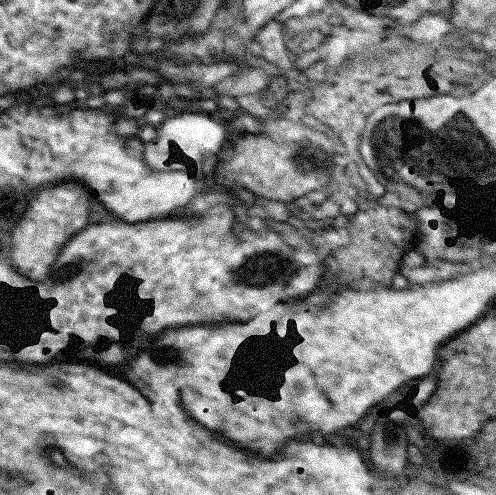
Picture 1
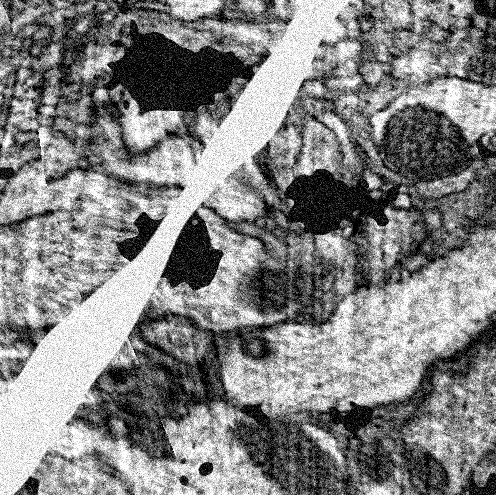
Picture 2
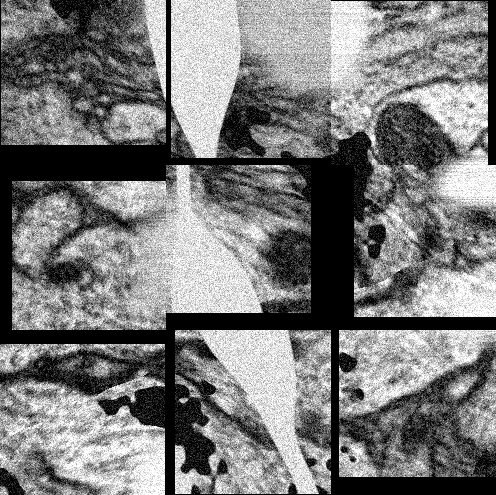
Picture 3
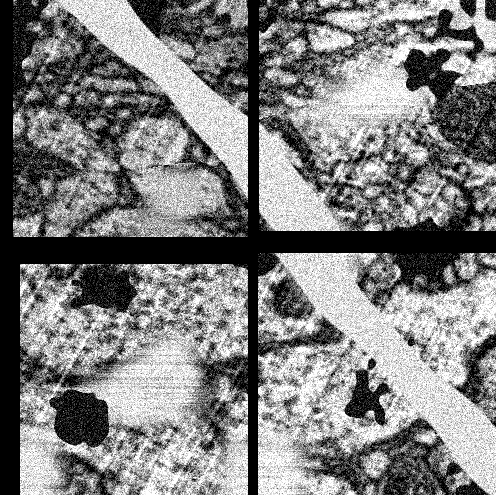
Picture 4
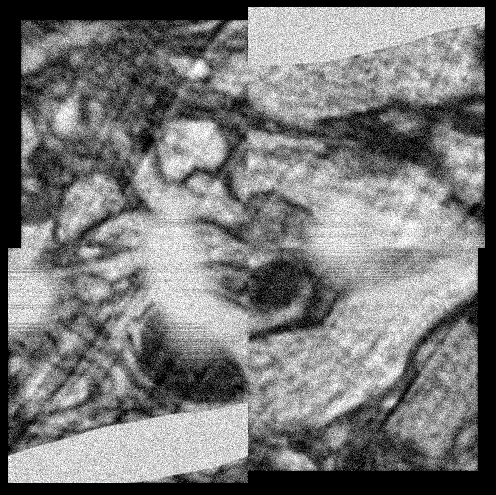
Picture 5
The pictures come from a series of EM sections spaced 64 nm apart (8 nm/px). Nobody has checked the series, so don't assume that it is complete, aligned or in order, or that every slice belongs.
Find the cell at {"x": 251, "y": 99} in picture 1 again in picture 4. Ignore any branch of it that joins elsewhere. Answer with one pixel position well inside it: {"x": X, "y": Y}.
{"x": 285, "y": 80}

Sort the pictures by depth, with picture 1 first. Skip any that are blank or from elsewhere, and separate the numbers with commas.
1, 3, 4, 5, 2

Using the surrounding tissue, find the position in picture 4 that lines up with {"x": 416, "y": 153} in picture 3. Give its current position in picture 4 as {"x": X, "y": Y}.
{"x": 488, "y": 118}

